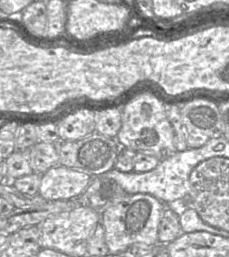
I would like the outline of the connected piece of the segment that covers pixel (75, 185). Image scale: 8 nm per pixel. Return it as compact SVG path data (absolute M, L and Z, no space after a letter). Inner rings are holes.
M58 165L42 174L38 195L47 201L71 200L79 197L91 181L84 172Z

